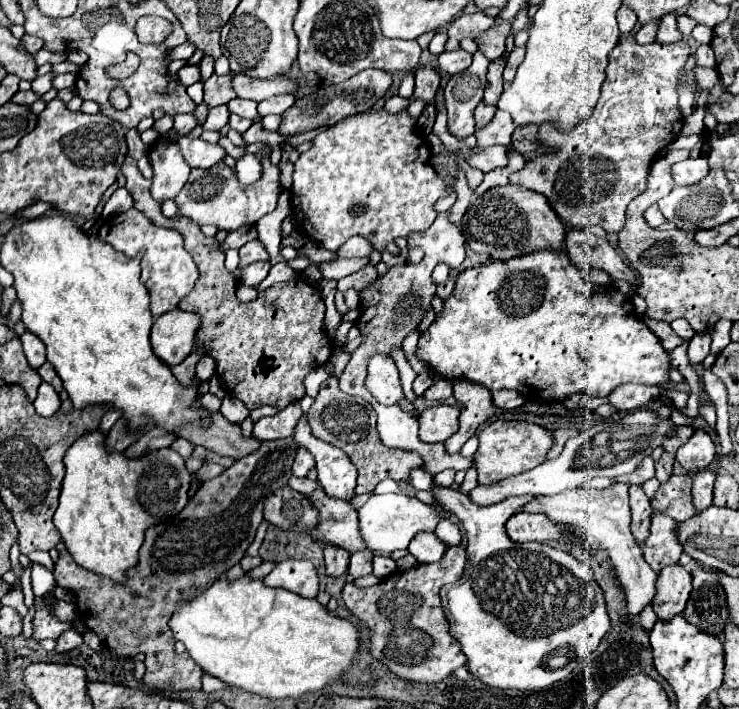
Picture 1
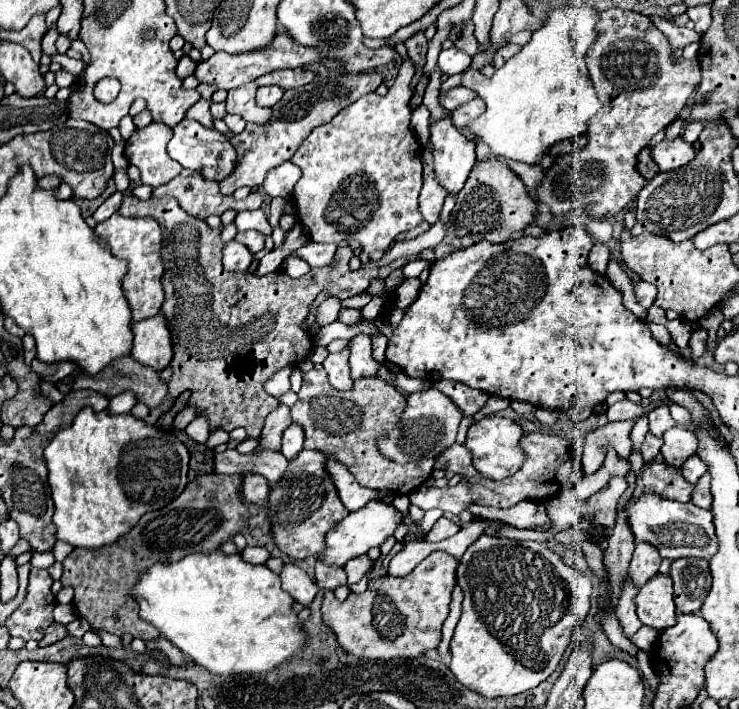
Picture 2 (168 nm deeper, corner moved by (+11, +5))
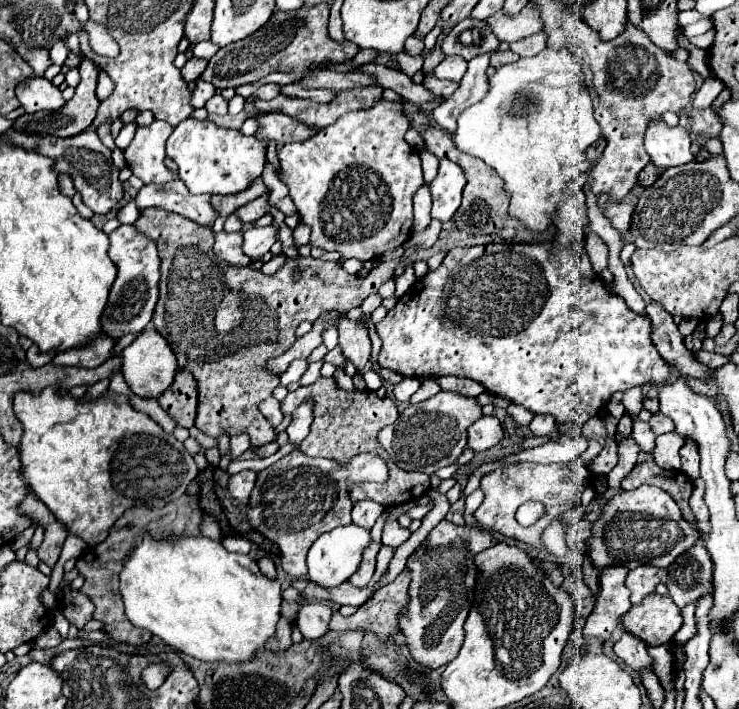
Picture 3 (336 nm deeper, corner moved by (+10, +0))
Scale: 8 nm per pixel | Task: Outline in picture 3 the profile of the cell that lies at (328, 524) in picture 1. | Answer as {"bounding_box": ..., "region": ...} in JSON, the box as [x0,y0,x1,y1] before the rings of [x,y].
{"bounding_box":[247,450,389,578],"region":[[[295,450],[257,474],[257,482],[247,506],[247,518],[257,532],[279,544],[283,570],[301,578],[307,574],[305,556],[311,544],[321,534],[351,522],[353,502],[349,500],[349,494],[353,484],[383,482],[387,476],[389,468],[385,460],[375,454],[355,456],[343,466],[335,460],[309,458]]]}

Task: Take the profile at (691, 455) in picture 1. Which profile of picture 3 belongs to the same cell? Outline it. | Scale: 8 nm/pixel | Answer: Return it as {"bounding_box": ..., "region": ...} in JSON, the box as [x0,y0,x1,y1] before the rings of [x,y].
{"bounding_box":[653,432,685,470],"region":[[[677,432],[657,436],[657,444],[653,448],[653,460],[657,462],[657,466],[661,466],[665,470],[679,470],[681,468],[679,448],[683,444],[685,444],[685,440],[681,436],[677,436]]]}

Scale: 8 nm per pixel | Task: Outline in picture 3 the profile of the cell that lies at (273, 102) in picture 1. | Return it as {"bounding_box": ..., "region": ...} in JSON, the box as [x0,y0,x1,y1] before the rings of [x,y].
{"bounding_box":[257,84,281,100],"region":[[[263,84],[263,86],[257,90],[257,96],[259,96],[261,100],[273,100],[275,96],[279,96],[279,90],[281,90],[281,86],[277,86],[277,84]]]}

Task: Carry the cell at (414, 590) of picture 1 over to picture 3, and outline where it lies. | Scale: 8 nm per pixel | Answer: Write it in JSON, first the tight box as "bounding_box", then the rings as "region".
{"bounding_box":[321,568,409,640],"region":[[[405,568],[395,582],[379,588],[371,600],[367,600],[359,610],[345,618],[339,614],[339,604],[329,601],[321,601],[323,604],[331,606],[333,616],[331,616],[331,630],[371,630],[375,636],[381,640],[393,638],[399,630],[397,626],[397,614],[409,604],[409,570]]]}

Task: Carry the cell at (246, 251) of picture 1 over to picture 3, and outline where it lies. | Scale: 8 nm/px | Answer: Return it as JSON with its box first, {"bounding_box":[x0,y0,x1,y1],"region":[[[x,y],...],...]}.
{"bounding_box":[243,226,277,260],"region":[[[275,226],[249,228],[243,232],[243,252],[251,260],[261,260],[277,240]]]}

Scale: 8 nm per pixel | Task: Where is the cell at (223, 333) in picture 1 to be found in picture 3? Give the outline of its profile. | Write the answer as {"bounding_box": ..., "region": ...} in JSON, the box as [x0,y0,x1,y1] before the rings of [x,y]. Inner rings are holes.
{"bounding_box":[135,208,399,448],"region":[[[161,208],[143,210],[135,226],[139,232],[149,236],[159,250],[161,282],[159,302],[153,312],[153,326],[169,342],[171,350],[177,356],[179,368],[191,372],[197,380],[199,412],[195,418],[195,426],[213,438],[219,438],[223,432],[227,432],[229,436],[245,432],[251,438],[251,448],[259,448],[277,440],[275,428],[259,412],[259,402],[271,396],[273,388],[279,384],[279,378],[263,368],[265,362],[291,348],[291,344],[295,342],[295,330],[301,322],[313,324],[325,312],[339,310],[345,314],[351,308],[361,306],[361,302],[369,294],[375,294],[383,282],[393,278],[393,270],[399,262],[383,262],[375,266],[365,278],[357,278],[347,274],[337,262],[315,260],[311,256],[297,256],[287,258],[285,264],[273,276],[265,276],[261,270],[253,270],[251,266],[231,268],[219,256],[213,256],[213,230],[209,226],[199,226],[173,212]],[[295,270],[299,270],[301,274],[299,280],[293,280]]]}

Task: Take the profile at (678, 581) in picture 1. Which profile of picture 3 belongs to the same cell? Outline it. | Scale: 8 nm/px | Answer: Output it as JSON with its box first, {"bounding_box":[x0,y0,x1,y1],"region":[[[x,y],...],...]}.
{"bounding_box":[621,594,681,646],"region":[[[649,594],[643,604],[633,606],[621,618],[623,630],[643,640],[647,646],[661,646],[673,642],[673,636],[681,628],[681,610],[669,596]]]}

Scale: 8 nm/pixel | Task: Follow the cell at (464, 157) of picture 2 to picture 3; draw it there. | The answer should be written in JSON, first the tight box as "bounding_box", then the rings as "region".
{"bounding_box":[429,158,465,222],"region":[[[443,158],[437,178],[431,182],[429,192],[433,200],[431,216],[439,222],[453,220],[457,208],[461,206],[461,192],[465,186],[465,174],[459,164]]]}

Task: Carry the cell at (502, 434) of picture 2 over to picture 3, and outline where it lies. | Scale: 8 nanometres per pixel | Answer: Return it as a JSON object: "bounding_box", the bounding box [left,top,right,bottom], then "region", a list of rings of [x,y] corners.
{"bounding_box":[469,416,503,452],"region":[[[481,416],[469,426],[469,448],[475,452],[489,450],[503,438],[501,422],[495,416]]]}

